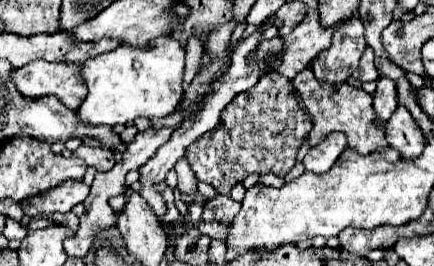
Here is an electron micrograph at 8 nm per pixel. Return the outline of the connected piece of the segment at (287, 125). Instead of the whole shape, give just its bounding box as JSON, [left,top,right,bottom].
[185,72,311,196]

